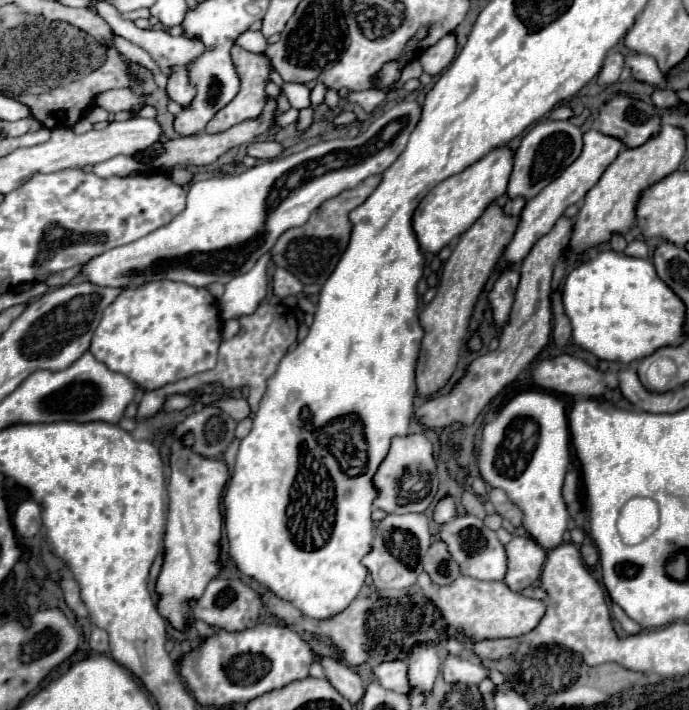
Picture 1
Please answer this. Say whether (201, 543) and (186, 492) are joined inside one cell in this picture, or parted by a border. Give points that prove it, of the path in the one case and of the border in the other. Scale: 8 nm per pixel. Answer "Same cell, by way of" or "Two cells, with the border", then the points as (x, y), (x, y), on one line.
Same cell, by way of (193, 540)

